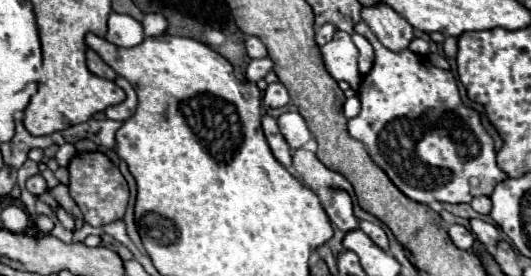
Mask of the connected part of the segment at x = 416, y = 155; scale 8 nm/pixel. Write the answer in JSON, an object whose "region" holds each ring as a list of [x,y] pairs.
{"region":[[[365,22],[355,26],[355,32],[365,36],[373,50],[375,60],[371,72],[361,80],[359,100],[361,112],[359,116],[349,120],[349,134],[363,142],[373,162],[391,178],[391,182],[411,200],[419,204],[431,202],[471,202],[475,196],[491,196],[495,186],[507,178],[503,170],[499,170],[493,152],[493,138],[485,132],[481,124],[479,112],[467,108],[461,102],[455,76],[451,70],[441,70],[429,62],[427,56],[415,54],[411,50],[393,52],[385,48],[371,28]]]}

